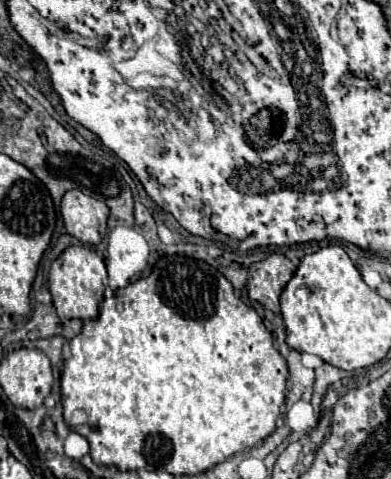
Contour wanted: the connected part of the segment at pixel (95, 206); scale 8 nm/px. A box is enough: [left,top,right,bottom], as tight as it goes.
[62,190,110,246]

